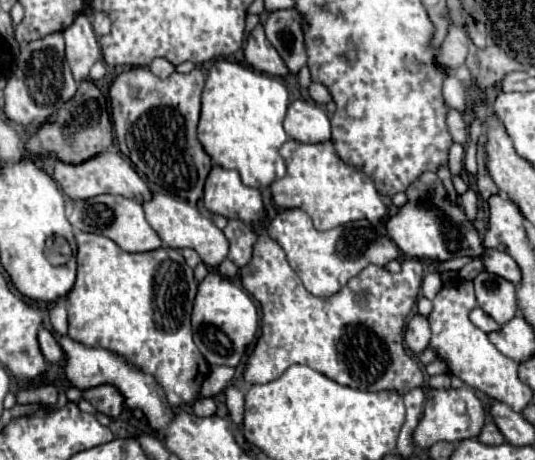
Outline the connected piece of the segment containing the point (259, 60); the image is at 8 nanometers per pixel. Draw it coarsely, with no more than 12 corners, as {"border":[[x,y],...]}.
{"border":[[261,24],[247,38],[245,60],[259,72],[285,78],[289,68]]}

